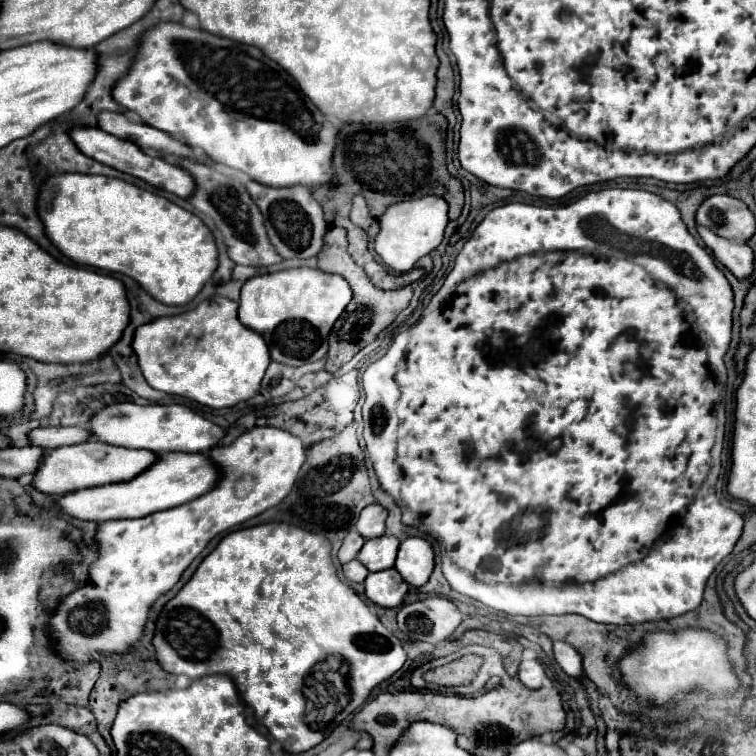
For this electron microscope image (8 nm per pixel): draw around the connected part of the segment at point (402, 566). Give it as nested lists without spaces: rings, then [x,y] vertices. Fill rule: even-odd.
[[[407,537],[399,545],[395,569],[401,573],[401,577],[415,589],[425,585],[429,581],[429,575],[433,571],[433,547],[427,539],[421,537]]]

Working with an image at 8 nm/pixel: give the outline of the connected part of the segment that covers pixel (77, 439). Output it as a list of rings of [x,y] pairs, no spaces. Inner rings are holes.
[[[37,427],[27,433],[29,445],[37,445],[41,449],[75,445],[87,441],[89,437],[91,433],[85,427]]]

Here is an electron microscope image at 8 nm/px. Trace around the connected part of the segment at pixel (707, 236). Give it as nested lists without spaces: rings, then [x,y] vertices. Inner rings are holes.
[[[697,225],[697,233],[701,235],[703,243],[713,251],[713,255],[735,275],[735,277],[747,277],[753,271],[753,251],[745,243],[721,239],[707,227]]]

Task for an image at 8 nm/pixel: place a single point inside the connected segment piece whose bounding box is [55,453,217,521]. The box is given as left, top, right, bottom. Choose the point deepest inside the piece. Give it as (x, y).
(173, 479)

